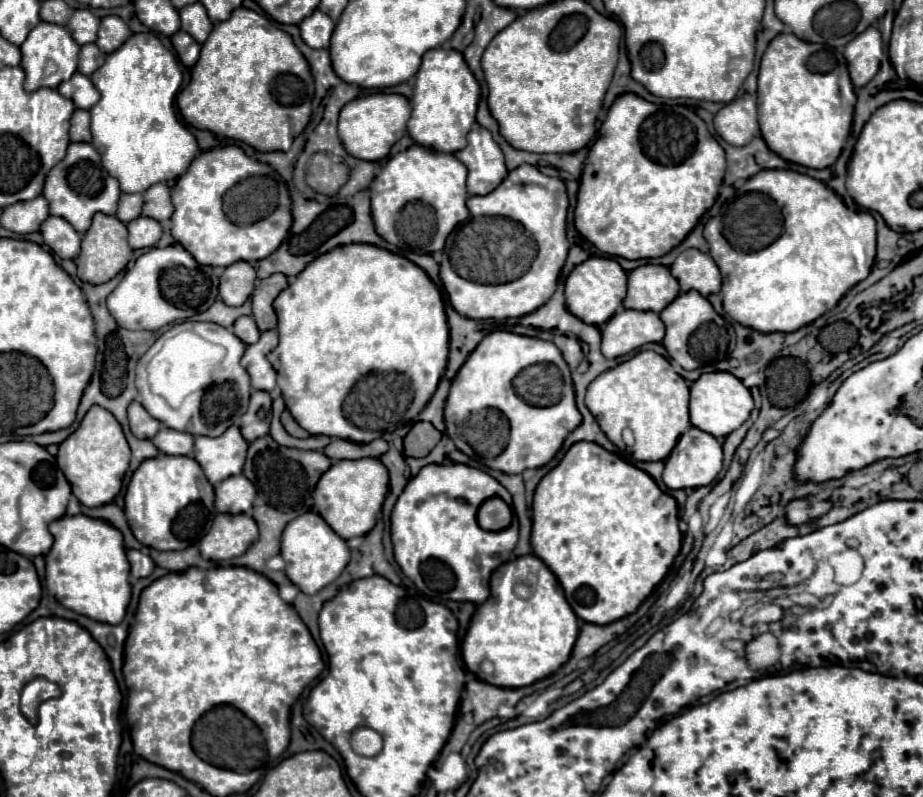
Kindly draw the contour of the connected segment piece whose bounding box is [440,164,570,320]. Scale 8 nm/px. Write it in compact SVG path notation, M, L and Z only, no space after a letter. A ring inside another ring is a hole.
M522 164L508 172L506 180L502 184L486 194L486 196L470 196L468 198L468 210L472 216L506 216L516 222L520 222L526 230L532 232L532 236L538 242L538 256L532 262L532 268L520 276L514 282L506 284L478 284L460 278L449 263L449 252L454 244L456 232L453 231L447 238L443 250L444 258L440 264L440 278L444 282L444 288L450 296L450 304L454 310L466 318L474 320L486 320L486 318L518 318L524 314L534 312L540 308L556 288L556 282L560 276L564 260L568 256L568 240L566 240L566 212L568 212L568 192L560 178L550 178L542 174L538 168L530 164Z

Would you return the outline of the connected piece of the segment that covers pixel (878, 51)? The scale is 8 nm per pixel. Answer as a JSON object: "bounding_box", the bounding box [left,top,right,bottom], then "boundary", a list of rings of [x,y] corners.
{"bounding_box":[844,26,882,86],"boundary":[[[872,26],[866,28],[862,36],[856,36],[850,44],[846,44],[844,58],[848,62],[848,72],[854,86],[864,86],[872,80],[880,68],[882,54],[882,36]]]}

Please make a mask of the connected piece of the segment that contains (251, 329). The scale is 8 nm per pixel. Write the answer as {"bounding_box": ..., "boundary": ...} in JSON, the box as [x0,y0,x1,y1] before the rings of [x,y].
{"bounding_box":[232,316,260,344],"boundary":[[[240,316],[234,326],[232,326],[232,332],[244,342],[244,344],[254,344],[260,336],[260,330],[258,326],[254,324],[254,318],[252,316]]]}

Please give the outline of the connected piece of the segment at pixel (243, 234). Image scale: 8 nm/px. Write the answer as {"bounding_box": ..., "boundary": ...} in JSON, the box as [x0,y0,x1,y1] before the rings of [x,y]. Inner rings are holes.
{"bounding_box":[172,146,292,266],"boundary":[[[216,146],[200,152],[172,188],[172,204],[174,240],[204,266],[262,260],[282,244],[292,224],[286,182],[272,166],[250,158],[240,146]]]}

